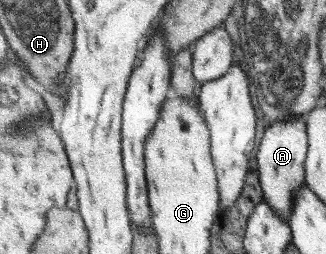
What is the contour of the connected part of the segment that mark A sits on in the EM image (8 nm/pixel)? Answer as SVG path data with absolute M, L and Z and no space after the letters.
M301 114L297 118L266 127L261 149L256 158L261 174L261 186L265 192L264 202L275 208L275 214L283 216L283 220L287 222L290 222L293 214L297 190L306 184L306 160L309 148L306 122L306 117Z

